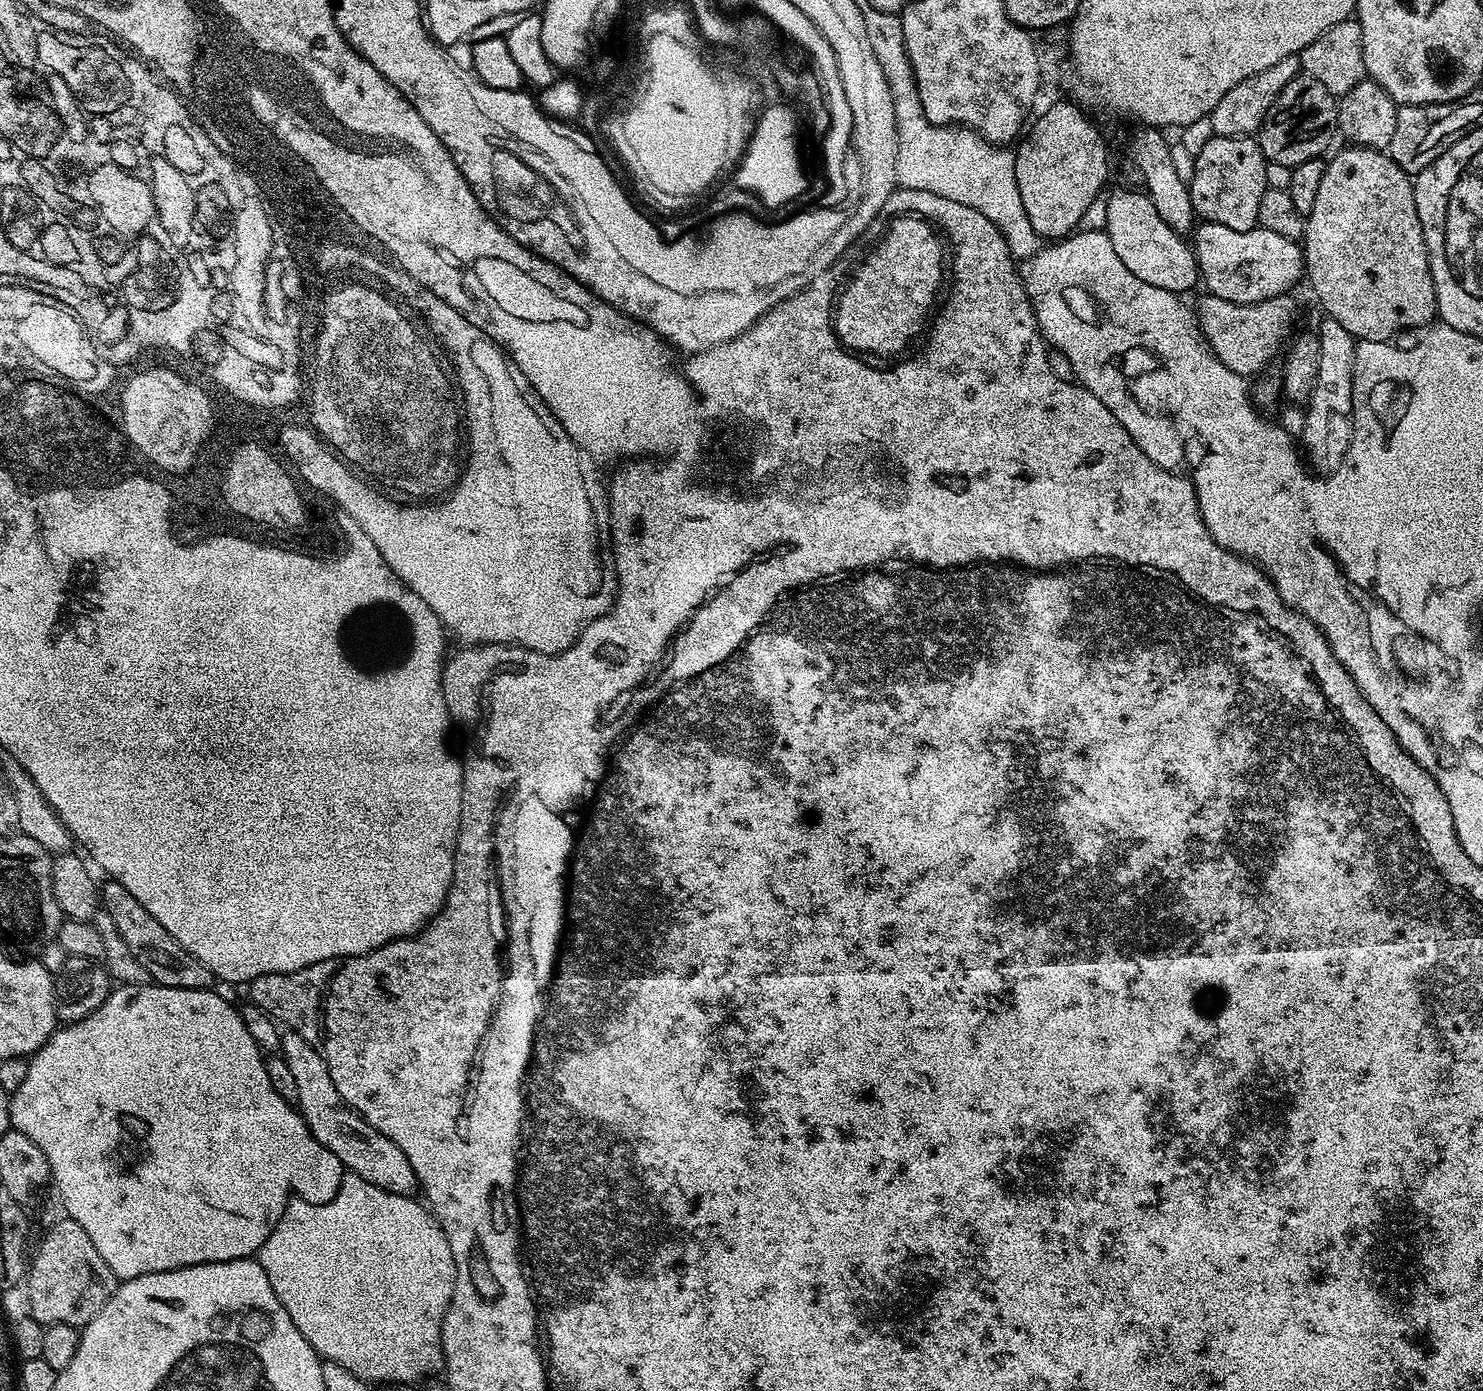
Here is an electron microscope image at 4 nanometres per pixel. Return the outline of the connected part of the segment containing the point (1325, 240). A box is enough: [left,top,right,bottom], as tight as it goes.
[1302,146,1437,341]

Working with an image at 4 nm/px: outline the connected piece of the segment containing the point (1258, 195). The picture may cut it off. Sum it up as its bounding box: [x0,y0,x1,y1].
[1190,135,1269,232]

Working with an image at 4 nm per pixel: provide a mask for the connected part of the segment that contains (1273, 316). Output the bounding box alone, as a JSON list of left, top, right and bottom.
[1198,294,1296,377]

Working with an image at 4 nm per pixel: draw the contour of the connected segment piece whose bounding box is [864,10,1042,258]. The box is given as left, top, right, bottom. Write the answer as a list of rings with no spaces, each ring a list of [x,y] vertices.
[[[864,12],[866,34],[876,52],[882,70],[892,87],[894,114],[896,115],[896,183],[901,188],[930,190],[942,194],[986,214],[1006,238],[1006,246],[1013,257],[1027,258],[1036,255],[1042,247],[1041,236],[1035,232],[1027,218],[1026,209],[1019,197],[1015,182],[1015,158],[1007,147],[997,146],[963,126],[931,124],[924,117],[920,99],[913,87],[912,67],[904,49],[900,21],[888,12]]]

